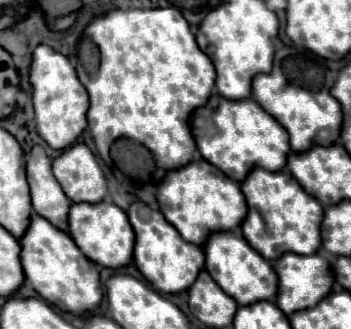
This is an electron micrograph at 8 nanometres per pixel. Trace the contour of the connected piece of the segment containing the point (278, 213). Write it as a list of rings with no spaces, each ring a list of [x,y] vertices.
[[[255,168],[241,182],[241,192],[247,200],[247,216],[241,224],[241,234],[263,258],[277,260],[285,252],[317,252],[317,248],[321,246],[319,226],[323,220],[323,208],[299,186],[299,182],[287,170],[267,172]]]

